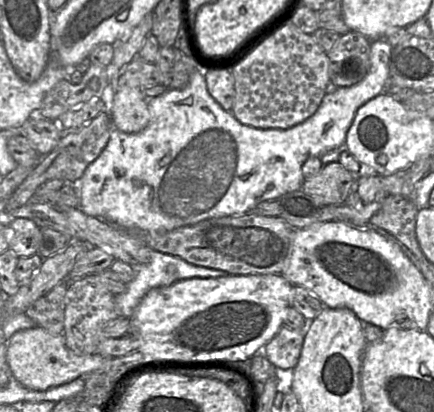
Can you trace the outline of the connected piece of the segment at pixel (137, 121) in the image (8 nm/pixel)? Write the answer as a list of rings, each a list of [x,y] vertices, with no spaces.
[[[119,87],[109,115],[113,128],[121,132],[134,134],[144,130],[150,121],[150,110],[142,89]]]

